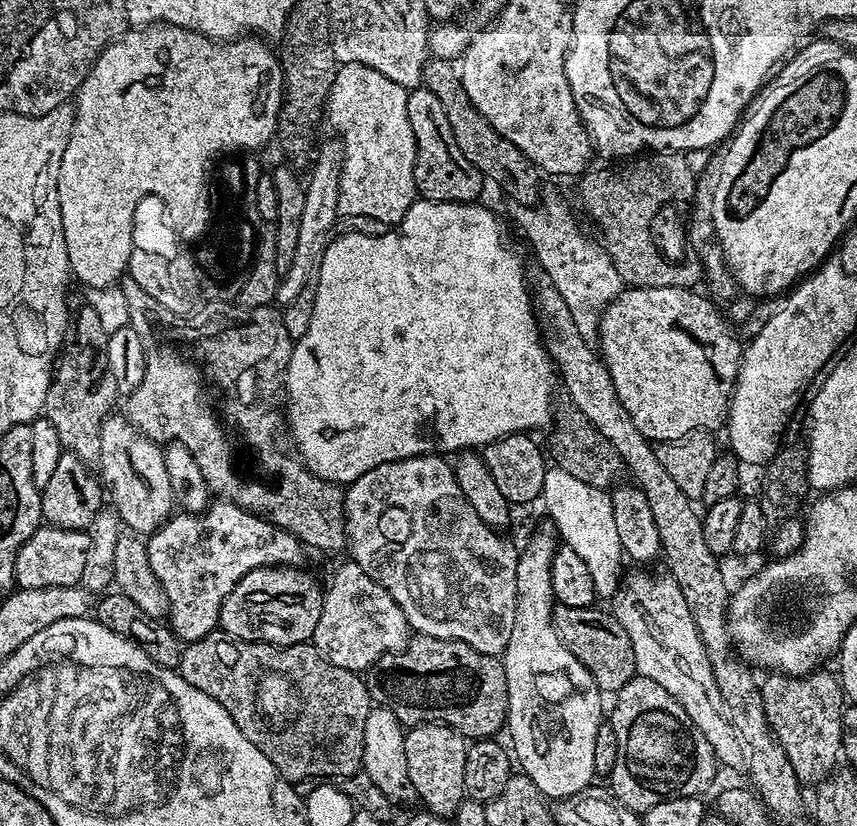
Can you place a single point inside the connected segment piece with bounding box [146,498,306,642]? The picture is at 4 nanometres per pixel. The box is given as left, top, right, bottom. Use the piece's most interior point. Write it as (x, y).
(199, 558)

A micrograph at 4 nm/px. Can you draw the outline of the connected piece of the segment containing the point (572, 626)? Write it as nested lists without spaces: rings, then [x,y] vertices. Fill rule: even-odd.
[[[565,604],[559,605],[553,611],[552,620],[556,623],[562,642],[590,670],[594,682],[600,687],[601,693],[615,694],[637,675],[634,662],[634,646],[611,611],[603,612],[600,606],[591,608],[571,608]]]

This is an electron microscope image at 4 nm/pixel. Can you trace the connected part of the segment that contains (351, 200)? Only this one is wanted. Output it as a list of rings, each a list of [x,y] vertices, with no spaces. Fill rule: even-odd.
[[[341,64],[337,67],[334,86],[330,86],[330,94],[328,95],[328,103],[326,105],[326,124],[329,124],[337,132],[333,133],[344,146],[344,161],[340,170],[340,189],[338,190],[338,210],[341,217],[365,216],[366,218],[378,218],[385,226],[396,226],[399,225],[400,221],[403,220],[410,210],[413,200],[417,199],[416,179],[414,178],[414,170],[416,169],[416,139],[414,138],[414,130],[410,126],[410,118],[406,114],[408,93],[409,89],[398,86],[398,82],[390,82],[390,78],[386,78],[386,74],[378,74],[378,70],[374,70],[370,66]]]

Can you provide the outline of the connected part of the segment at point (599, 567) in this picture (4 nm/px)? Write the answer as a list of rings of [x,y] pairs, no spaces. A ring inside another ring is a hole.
[[[552,466],[545,469],[540,500],[561,541],[586,563],[594,580],[597,597],[602,600],[613,599],[622,584],[624,555],[614,519],[611,495],[605,489],[590,486],[566,470]]]

